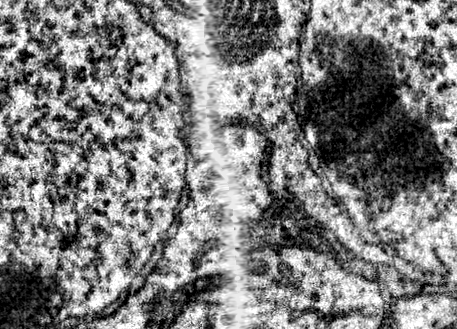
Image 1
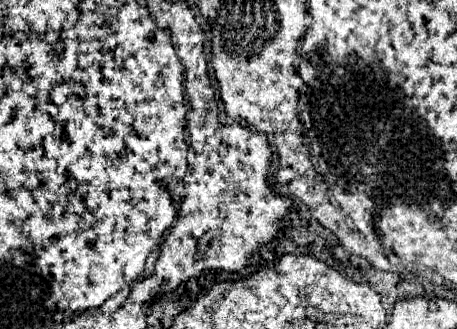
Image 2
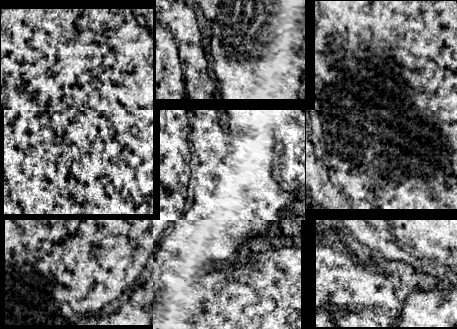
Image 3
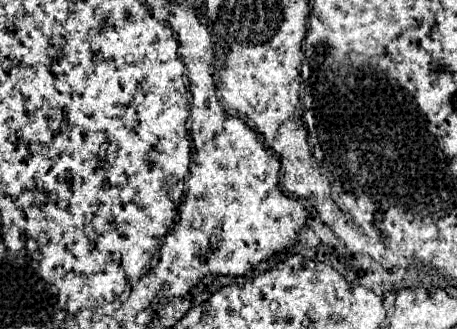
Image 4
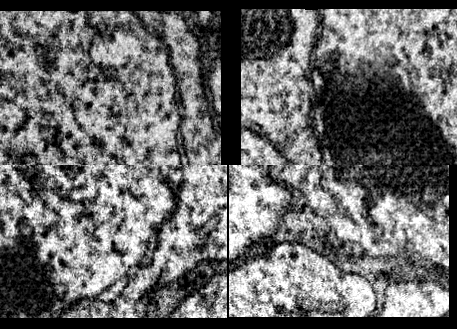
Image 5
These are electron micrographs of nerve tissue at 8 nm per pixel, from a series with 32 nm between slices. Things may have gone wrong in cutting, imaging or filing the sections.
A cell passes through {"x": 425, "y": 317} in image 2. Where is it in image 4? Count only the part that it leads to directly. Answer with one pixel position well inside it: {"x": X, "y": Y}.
{"x": 421, "y": 315}

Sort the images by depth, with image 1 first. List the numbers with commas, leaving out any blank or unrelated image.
1, 3, 2, 5, 4

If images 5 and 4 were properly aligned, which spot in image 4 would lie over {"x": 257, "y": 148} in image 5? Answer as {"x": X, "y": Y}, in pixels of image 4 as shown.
{"x": 245, "y": 139}

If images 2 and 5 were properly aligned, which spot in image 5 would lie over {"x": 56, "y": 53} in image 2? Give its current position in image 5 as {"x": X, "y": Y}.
{"x": 48, "y": 63}

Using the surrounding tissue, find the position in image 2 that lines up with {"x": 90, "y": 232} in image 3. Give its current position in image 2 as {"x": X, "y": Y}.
{"x": 88, "y": 228}

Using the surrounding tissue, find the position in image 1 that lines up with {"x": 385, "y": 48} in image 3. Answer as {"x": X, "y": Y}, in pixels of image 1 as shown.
{"x": 373, "y": 47}

